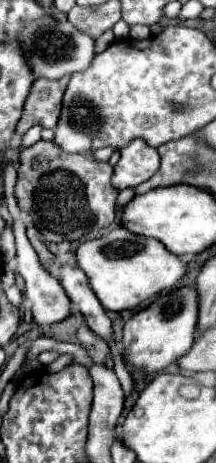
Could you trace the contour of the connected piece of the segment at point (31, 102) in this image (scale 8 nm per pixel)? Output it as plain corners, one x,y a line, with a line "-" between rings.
64,77
60,81
48,81
48,79
34,81
34,85
26,97
22,117
16,127
18,137
24,135
34,125
54,129
54,125
58,123
60,111
62,111
62,97
64,97
64,91
66,91
69,81
70,77

